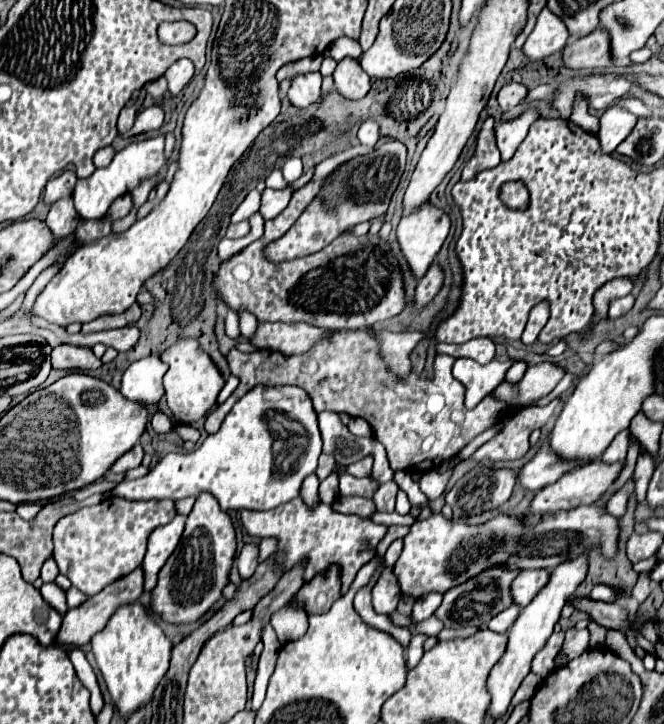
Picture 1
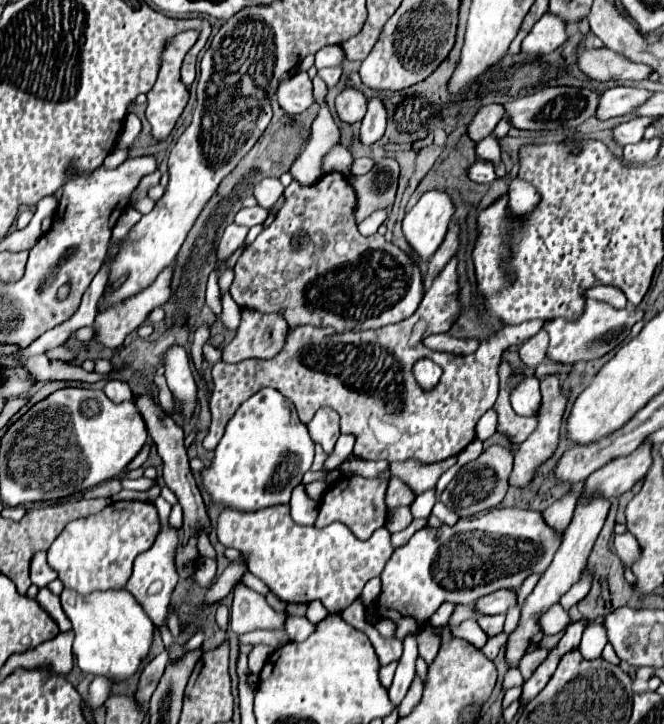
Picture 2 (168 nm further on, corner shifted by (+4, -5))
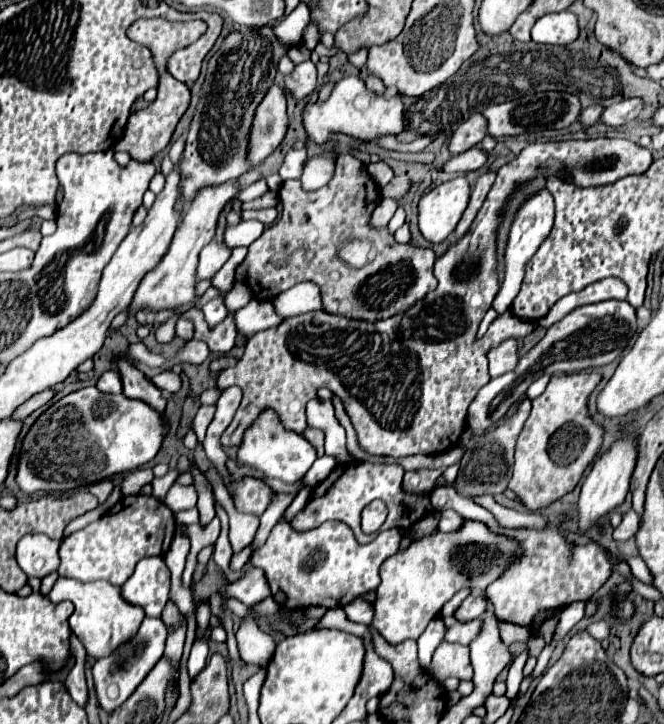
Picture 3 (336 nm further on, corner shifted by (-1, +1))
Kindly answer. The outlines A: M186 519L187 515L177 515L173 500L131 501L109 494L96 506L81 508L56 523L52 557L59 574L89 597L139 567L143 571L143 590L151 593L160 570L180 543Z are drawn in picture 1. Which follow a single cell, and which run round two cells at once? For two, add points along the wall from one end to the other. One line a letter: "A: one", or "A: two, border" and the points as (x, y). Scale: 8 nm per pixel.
A: two, border (176, 514), (172, 519), (158, 526), (147, 537), (141, 566)

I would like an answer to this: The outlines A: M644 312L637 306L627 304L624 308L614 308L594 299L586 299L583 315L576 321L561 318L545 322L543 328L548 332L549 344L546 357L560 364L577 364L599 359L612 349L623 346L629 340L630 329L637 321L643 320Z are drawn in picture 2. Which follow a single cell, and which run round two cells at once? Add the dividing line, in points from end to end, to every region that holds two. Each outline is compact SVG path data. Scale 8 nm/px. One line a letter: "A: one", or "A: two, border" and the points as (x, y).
A: one

